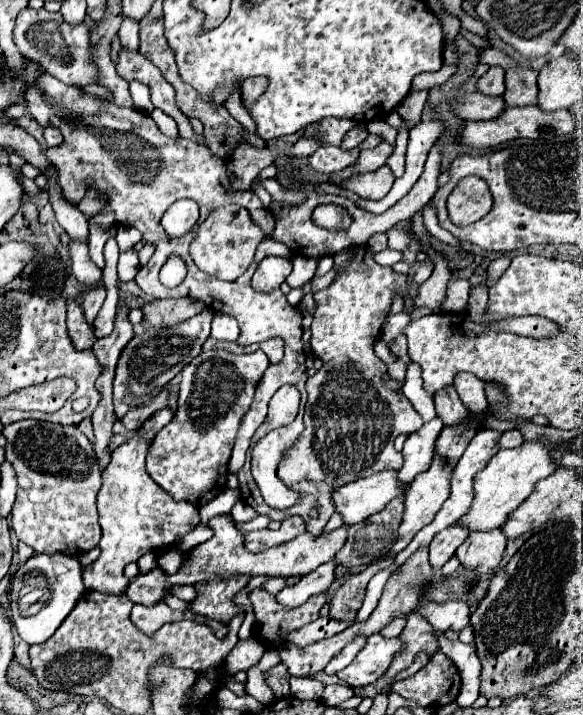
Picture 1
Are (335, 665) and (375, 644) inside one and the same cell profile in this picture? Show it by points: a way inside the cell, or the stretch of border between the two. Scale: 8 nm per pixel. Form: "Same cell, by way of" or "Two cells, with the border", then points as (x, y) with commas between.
Two cells, with the border (337, 675), (340, 671), (342, 671), (342, 669), (345, 669), (354, 660), (354, 657), (358, 654), (358, 651), (362, 647), (364, 647), (366, 638)

